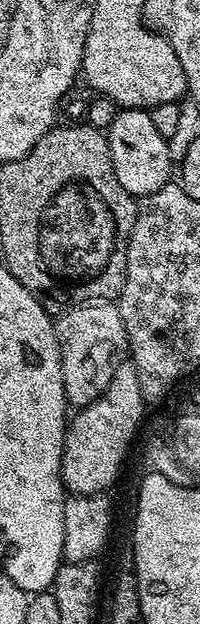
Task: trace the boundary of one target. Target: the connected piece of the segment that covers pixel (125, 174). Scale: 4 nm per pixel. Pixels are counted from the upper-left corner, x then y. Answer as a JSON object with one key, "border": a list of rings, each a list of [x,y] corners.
{"border":[[[137,107],[120,110],[111,126],[106,128],[105,134],[113,169],[124,191],[142,197],[161,189],[172,178],[173,160],[169,153],[169,141],[161,133],[157,133],[150,110]]]}

